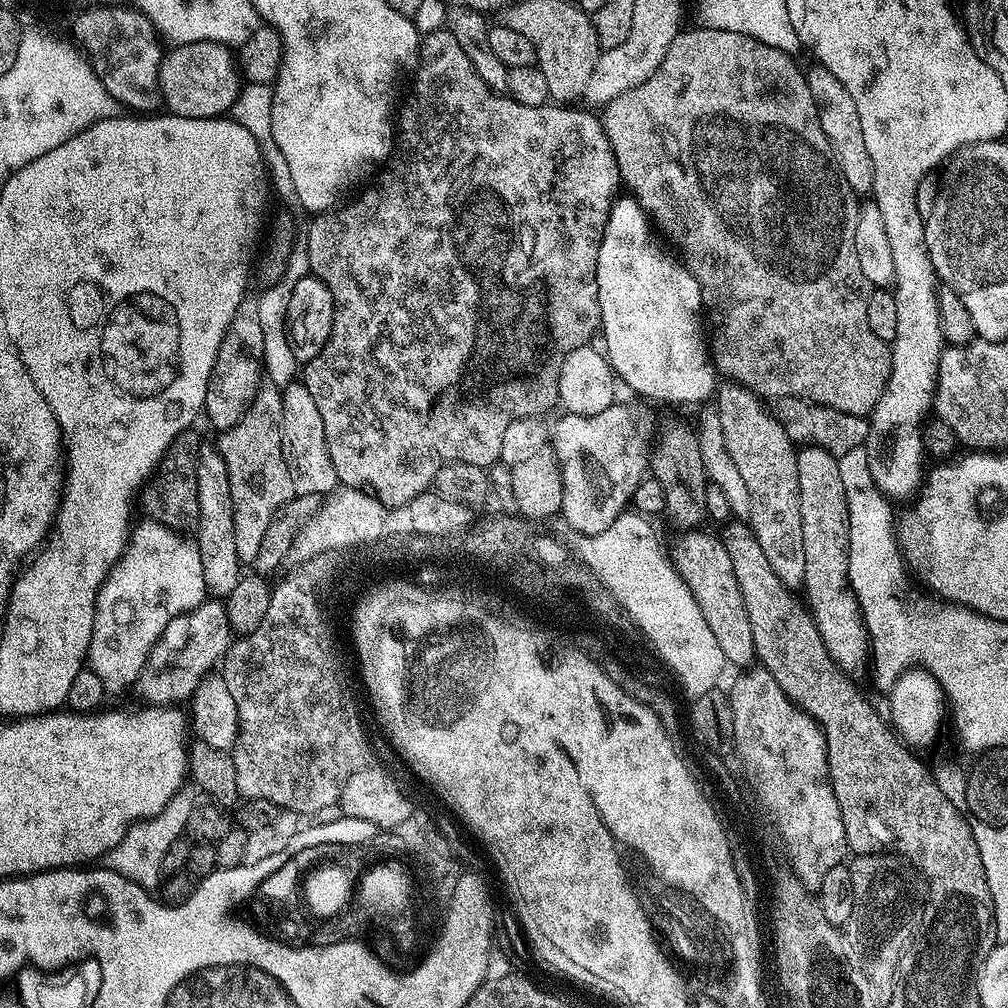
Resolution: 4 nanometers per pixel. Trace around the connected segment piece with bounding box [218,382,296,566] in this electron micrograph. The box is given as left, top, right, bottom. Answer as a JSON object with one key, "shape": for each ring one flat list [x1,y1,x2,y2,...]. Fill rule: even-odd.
{"shape":[[271,382,261,383,256,397,242,414,234,426,223,429,219,433,218,451,222,454,222,462,226,462,226,474,230,478,230,498,234,506,234,543,238,546,238,558,241,565,251,566,254,558,258,558,258,550,262,546,262,537,270,522,284,504,296,496,292,475,284,457,284,435,282,434,282,398,281,389]]}

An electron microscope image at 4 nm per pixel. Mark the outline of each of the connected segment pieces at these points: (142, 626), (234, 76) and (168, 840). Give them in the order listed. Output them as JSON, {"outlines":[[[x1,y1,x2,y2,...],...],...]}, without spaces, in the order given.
{"outlines":[[[141,519,141,524,131,529,120,559,108,571,96,594,94,630,90,638,87,656,96,656,96,667,100,668,98,678,102,680,128,680,135,685,150,650,158,637,166,630,172,617,180,616,191,608,197,608,206,599,206,589,202,578,202,558,195,539,186,537,175,528,168,528,157,520]],[[190,42,169,47,161,55,158,69,158,96,169,113,182,118,220,118,231,113,232,104,241,90,242,80,238,75,237,61,229,45,218,42]],[[191,795,185,800,175,797,152,819,133,824,122,838,122,842,118,842,118,846,114,846,108,851,106,867,112,872,122,874,122,878,134,882,140,888,159,889,162,877,165,875,164,859,167,858,172,843,179,838,180,832,182,836,185,831,188,815,193,806,194,800]]]}

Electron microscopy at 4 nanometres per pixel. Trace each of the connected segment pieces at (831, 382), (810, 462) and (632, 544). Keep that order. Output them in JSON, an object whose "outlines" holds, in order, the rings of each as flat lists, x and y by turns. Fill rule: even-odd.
{"outlines":[[[692,26,689,32,688,29,681,30,674,38,666,58,662,58,658,70,646,78,646,82,634,86,634,90,626,90,626,94,618,94,618,98,603,105,604,133,614,150,623,187,632,191,629,192,631,199,640,203,640,208,658,229,659,235,677,248,675,251,679,259,698,282,702,308,709,323,738,322,742,324,742,330,746,330,742,334,754,334,754,340,762,342,760,346,774,350,774,354,778,352,780,360,776,362,782,362,784,372,788,372,786,384,782,388,792,388,788,390,788,396,806,400,808,394,811,404,830,406,846,414,867,417,888,387,892,350,889,341,878,338,878,334,870,330,870,318,866,318,870,285,866,274,862,274,862,266,858,266,858,250,854,250,854,230,858,230,861,201,836,164,831,144,819,122,818,106,807,84,805,69,800,69,795,62,791,55,746,34,699,26]],[[807,446,797,451,796,461,802,506,802,546,806,550,806,574,802,592,830,658,834,658,843,672,857,674,869,667,870,641,863,610,848,577,850,514,838,462,826,450]],[[626,510,614,518,602,534,579,537,579,559,594,575,601,577,605,585,619,587,620,595,632,605,640,623,645,624,644,629,655,637,656,644,660,645,673,668,685,677,696,678,704,678,706,670,706,678,712,678,720,671,722,642,714,638,710,626,706,626,706,618,702,618,702,610,698,610,694,594,690,594,686,582,676,574,671,559,666,558,666,548,660,545,652,524,649,517,635,510],[662,614,672,614,672,627]]]}

